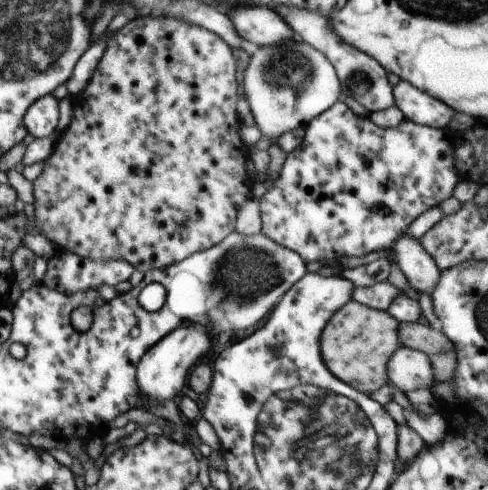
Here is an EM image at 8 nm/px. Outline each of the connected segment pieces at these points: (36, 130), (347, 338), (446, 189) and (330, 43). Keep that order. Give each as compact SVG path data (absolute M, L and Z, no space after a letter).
M52 94L36 100L22 118L27 134L32 135L35 139L51 137L59 120L58 103Z
M355 301L344 304L330 318L320 338L325 366L341 382L360 393L370 395L389 383L387 363L402 346L397 336L398 323L387 311L375 310Z
M343 100L337 101L328 110L316 116L304 129L306 135L302 140L302 146L292 150L286 156L286 162L282 166L280 177L259 200L259 212L261 215L261 234L270 238L273 242L296 252L305 262L332 261L348 256L358 258L377 250L390 251L395 240L406 233L406 230L416 218L452 197L456 184L461 180L453 160L453 144L455 141L450 142L442 129L420 125L407 119L395 128L384 129L371 122L368 116L361 117L354 114Z
M282 6L276 12L291 26L294 33L297 33L302 40L309 43L332 64L341 85L342 98L351 96L357 103L368 109L370 114L395 106L393 87L387 80L387 71L374 58L346 45L334 33L328 17L305 9L288 9Z

